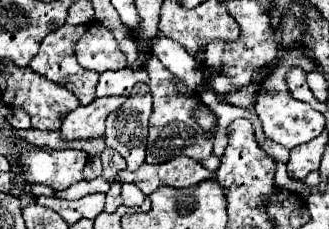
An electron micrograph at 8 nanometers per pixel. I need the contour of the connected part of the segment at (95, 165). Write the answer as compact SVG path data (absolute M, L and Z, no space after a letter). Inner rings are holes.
M89 157L83 169L84 177L98 177L102 174L102 162L100 157Z

